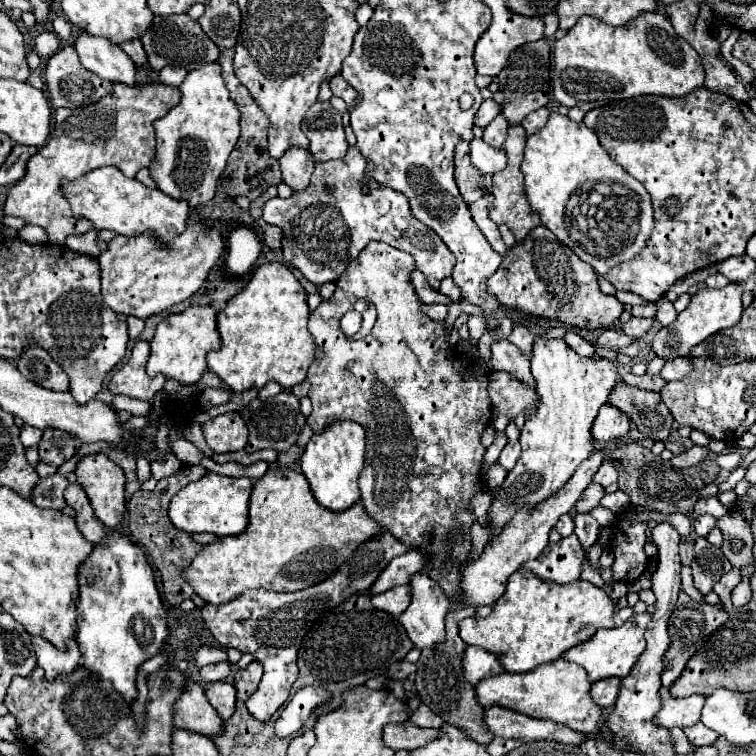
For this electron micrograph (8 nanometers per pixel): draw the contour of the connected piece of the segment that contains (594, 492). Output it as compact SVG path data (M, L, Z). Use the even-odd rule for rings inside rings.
M590 483L586 487L586 491L582 493L582 497L578 499L576 507L574 507L576 513L590 513L600 503L602 497L604 497L604 487L602 485L596 485L596 483Z

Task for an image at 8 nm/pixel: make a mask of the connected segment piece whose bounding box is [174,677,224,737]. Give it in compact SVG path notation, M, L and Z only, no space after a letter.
M188 677L184 693L180 693L180 697L174 701L174 725L210 737L220 733L222 723L224 721L208 703L204 689L192 677Z

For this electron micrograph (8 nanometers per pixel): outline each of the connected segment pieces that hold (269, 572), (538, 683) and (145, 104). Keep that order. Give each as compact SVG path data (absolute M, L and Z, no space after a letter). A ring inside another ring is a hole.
M280 467L268 469L266 475L254 483L248 511L250 511L248 527L244 529L244 533L234 537L218 537L216 541L204 545L204 549L184 569L184 579L190 583L194 593L202 597L206 603L216 605L226 603L246 589L272 589L272 591L306 589L330 577L344 561L348 561L348 557L352 557L358 545L382 533L380 525L364 513L364 507L360 503L352 505L342 513L322 509L312 497L306 477L292 469L280 469Z
M556 659L548 665L538 665L528 673L500 673L496 677L484 677L484 681L476 683L476 699L484 709L488 707L506 707L516 713L524 713L528 717L550 719L570 729L580 729L582 733L598 733L598 721L602 709L590 697L590 681L586 671L580 665L574 665L566 659Z
M148 81L146 87L144 85L124 85L124 83L114 83L114 91L112 95L102 97L96 105L84 107L84 109L56 109L56 123L54 123L54 133L48 139L48 143L28 161L26 167L26 175L20 179L20 183L16 183L6 199L4 205L4 213L6 215L16 215L26 219L28 225L40 225L48 231L48 241L50 243L64 243L66 237L70 235L84 235L90 229L94 229L86 219L76 219L72 215L72 209L68 205L68 201L60 195L60 181L62 177L78 179L82 175L86 175L88 171L94 171L98 167L104 165L114 165L118 169L122 169L124 175L134 177L140 169L148 167L150 161L154 159L156 153L156 141L154 141L154 127L152 123L160 117L166 115L168 109L176 107L176 103L180 103L180 89L172 87L172 85L164 85L160 81Z

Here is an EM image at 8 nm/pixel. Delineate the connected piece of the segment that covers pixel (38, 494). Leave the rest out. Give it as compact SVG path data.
M58 473L52 477L38 479L38 485L34 485L34 489L30 493L30 501L42 509L62 509L62 507L66 507L64 495L62 495L66 487L68 487L66 477L62 477Z

